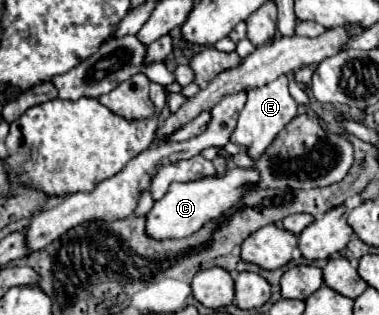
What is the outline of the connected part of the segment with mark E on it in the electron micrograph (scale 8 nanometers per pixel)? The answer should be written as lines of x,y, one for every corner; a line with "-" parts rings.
287,75
277,77
275,81
259,87
259,89
249,89
247,91
247,103
243,107
243,111
239,113
239,121
237,127
231,133
231,143
239,145
241,149
245,149
245,153
257,161
265,149
271,145
271,141
275,139
275,135
297,115
297,103
289,93
289,79

